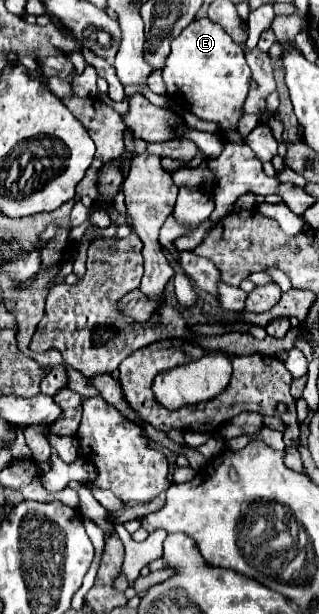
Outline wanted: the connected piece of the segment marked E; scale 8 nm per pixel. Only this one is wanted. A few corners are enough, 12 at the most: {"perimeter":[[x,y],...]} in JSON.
{"perimeter":[[196,18],[172,42],[168,96],[222,136],[238,122],[252,72],[242,46]]}

